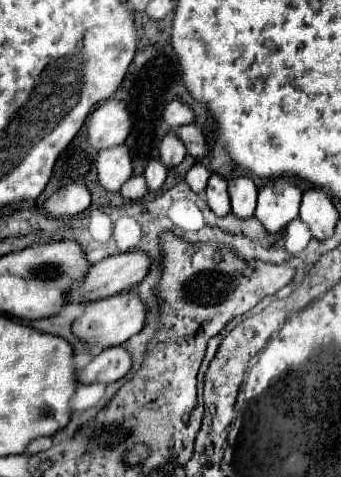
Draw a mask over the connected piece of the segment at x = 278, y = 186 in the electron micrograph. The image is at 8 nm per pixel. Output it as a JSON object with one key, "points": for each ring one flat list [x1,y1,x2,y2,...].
{"points":[[275,177,259,191,255,217,269,235,279,233,287,223,299,217,301,189,293,179]]}

